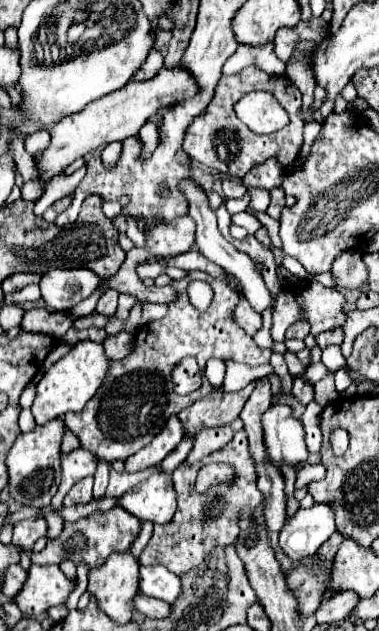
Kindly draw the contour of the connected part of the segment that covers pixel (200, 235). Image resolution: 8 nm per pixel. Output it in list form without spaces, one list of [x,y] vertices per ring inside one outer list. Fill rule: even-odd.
[[[193,180],[193,182],[183,182],[181,184],[181,190],[185,190],[185,194],[189,194],[189,216],[197,222],[197,248],[203,256],[207,256],[211,262],[219,264],[227,274],[231,274],[243,288],[243,296],[247,298],[247,302],[251,304],[251,308],[255,312],[263,312],[263,310],[275,310],[275,300],[271,296],[271,292],[267,290],[261,274],[257,272],[257,264],[245,254],[245,252],[239,252],[237,248],[233,248],[219,232],[217,228],[217,218],[215,218],[215,212],[209,208],[209,200],[205,198],[203,194],[203,188]]]

